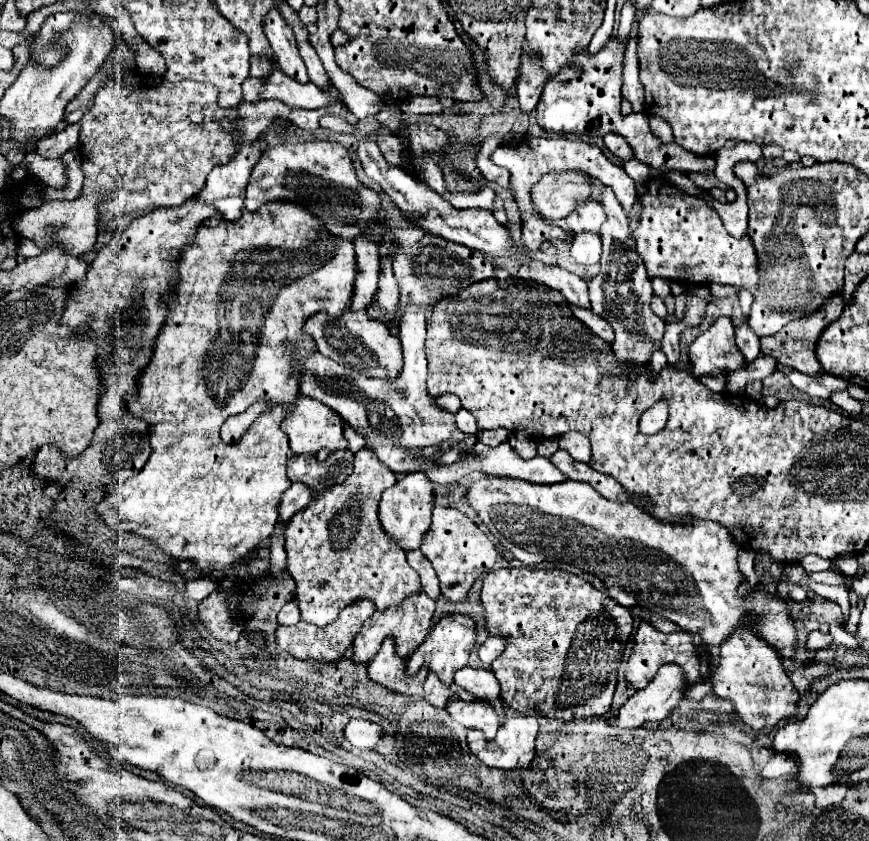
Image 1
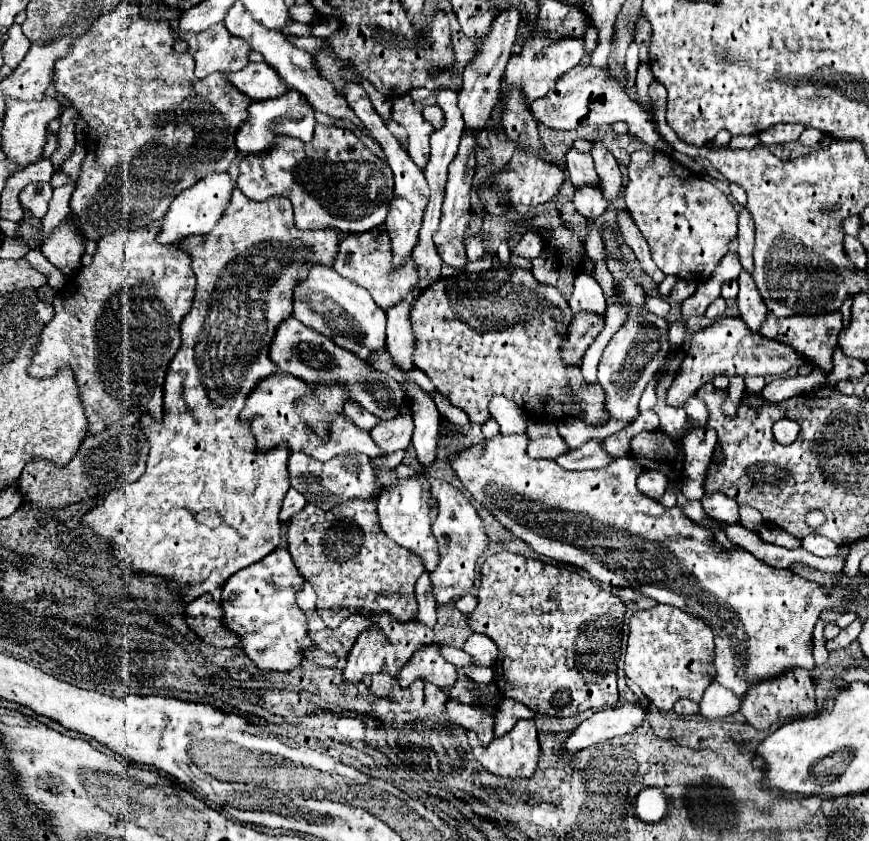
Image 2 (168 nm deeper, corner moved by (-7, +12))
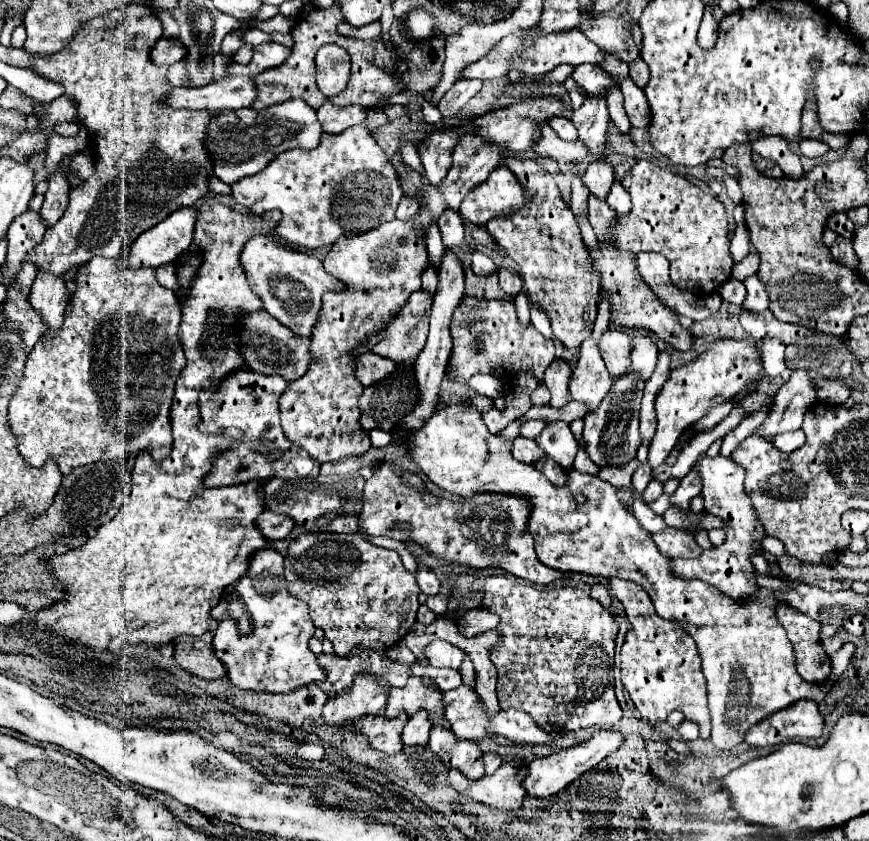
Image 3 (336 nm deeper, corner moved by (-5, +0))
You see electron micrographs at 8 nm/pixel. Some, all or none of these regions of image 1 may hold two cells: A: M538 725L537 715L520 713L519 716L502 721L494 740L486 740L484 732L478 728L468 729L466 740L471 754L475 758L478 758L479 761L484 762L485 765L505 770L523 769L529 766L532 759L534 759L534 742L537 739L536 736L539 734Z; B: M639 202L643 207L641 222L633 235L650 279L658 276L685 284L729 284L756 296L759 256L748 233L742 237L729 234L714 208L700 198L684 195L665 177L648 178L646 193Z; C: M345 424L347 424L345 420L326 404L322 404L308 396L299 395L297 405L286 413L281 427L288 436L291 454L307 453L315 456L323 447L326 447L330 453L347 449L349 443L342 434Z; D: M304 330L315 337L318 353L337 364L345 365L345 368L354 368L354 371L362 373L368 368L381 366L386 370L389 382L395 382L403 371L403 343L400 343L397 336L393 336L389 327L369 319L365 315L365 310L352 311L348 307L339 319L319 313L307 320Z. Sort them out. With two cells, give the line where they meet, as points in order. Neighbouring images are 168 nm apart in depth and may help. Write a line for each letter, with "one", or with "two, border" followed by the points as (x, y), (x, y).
A: one
B: one
C: one
D: one

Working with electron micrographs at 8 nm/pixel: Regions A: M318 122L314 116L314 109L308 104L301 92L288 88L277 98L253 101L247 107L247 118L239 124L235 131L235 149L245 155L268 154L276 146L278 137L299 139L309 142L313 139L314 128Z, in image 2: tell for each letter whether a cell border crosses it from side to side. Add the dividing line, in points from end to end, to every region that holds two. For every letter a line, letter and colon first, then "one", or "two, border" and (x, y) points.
A: one

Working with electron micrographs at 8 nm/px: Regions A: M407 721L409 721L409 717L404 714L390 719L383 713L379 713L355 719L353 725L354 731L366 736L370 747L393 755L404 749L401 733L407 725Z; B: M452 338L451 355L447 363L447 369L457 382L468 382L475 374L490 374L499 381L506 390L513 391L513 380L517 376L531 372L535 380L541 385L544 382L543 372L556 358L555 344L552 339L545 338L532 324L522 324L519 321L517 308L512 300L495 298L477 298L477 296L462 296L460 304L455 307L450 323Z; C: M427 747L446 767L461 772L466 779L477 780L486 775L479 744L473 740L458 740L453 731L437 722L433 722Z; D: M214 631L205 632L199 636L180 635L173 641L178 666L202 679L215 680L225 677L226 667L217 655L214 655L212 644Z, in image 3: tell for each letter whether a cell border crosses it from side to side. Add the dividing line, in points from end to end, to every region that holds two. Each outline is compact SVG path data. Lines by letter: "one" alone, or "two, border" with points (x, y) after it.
A: one
B: one
C: one
D: one

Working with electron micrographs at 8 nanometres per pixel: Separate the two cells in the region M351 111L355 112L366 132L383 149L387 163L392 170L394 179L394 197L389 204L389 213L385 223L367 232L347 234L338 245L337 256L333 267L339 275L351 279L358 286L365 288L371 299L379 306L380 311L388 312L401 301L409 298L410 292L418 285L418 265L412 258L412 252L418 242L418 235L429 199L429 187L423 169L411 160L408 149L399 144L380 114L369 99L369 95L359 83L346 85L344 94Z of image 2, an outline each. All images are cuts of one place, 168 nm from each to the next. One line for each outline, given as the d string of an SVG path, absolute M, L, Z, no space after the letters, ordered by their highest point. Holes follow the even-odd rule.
M349 83L346 85L344 99L349 104L349 107L351 107L351 111L355 112L361 123L364 124L366 132L379 143L378 145L383 149L382 152L387 157L387 163L392 170L394 197L392 197L389 204L389 213L387 219L385 219L385 223L393 251L392 262L394 267L399 268L400 264L405 261L405 258L412 256L412 252L418 242L419 230L423 223L429 199L430 190L428 182L425 175L423 175L423 169L417 166L414 160L411 160L408 149L401 146L399 140L389 131L380 114L375 111L369 95L359 83Z
M386 223L367 229L367 232L347 234L338 245L332 268L339 275L344 275L358 286L365 288L371 299L379 306L380 311L388 312L401 299L409 298L410 292L414 291L418 285L418 265L415 265L412 256L405 258L399 268L394 267L393 251Z

